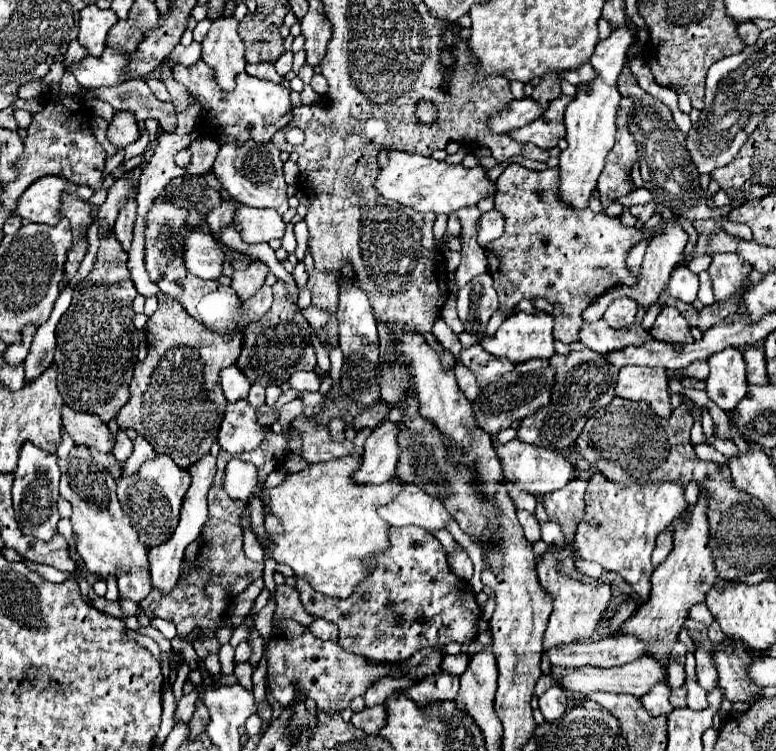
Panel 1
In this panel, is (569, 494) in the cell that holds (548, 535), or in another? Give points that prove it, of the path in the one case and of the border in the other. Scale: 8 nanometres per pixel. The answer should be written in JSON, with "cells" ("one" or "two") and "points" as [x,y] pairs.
{"cells":"two","points":[[550,520],[558,523],[558,525],[562,527],[562,533],[564,533],[564,541],[566,542],[566,548]]}

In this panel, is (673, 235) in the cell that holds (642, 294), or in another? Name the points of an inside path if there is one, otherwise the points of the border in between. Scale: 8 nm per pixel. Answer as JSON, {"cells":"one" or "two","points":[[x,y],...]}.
{"cells":"one","points":[[655,269]]}

